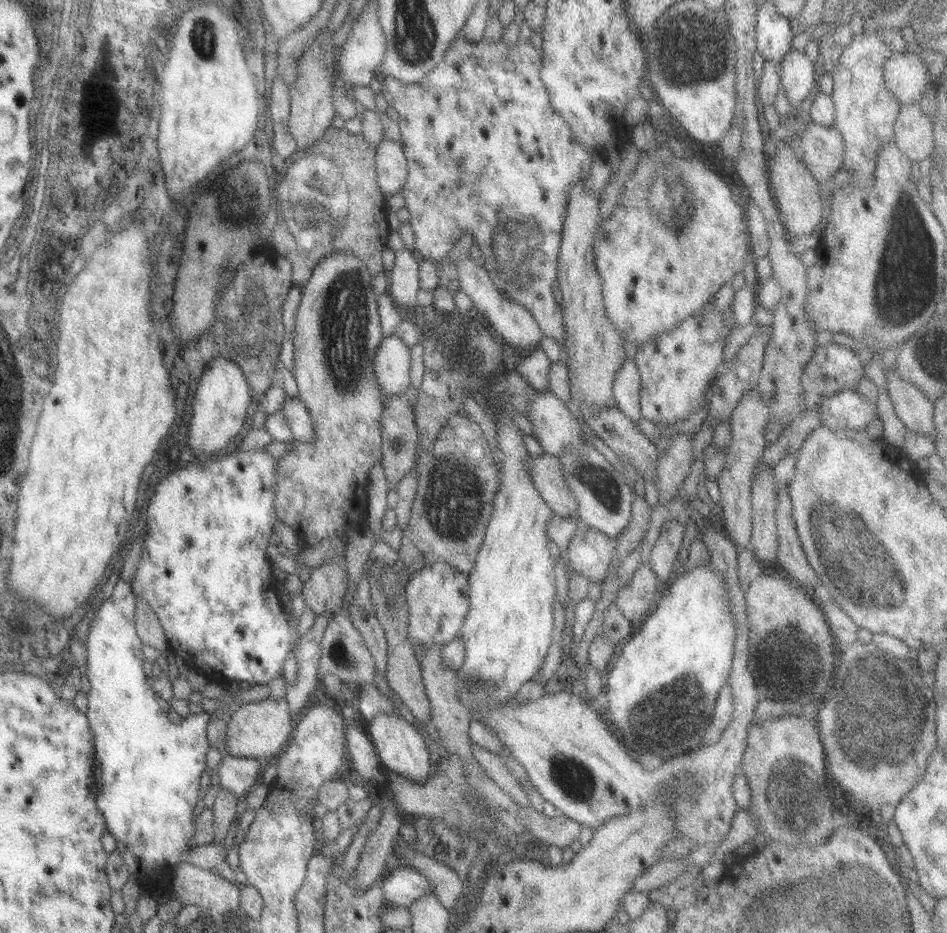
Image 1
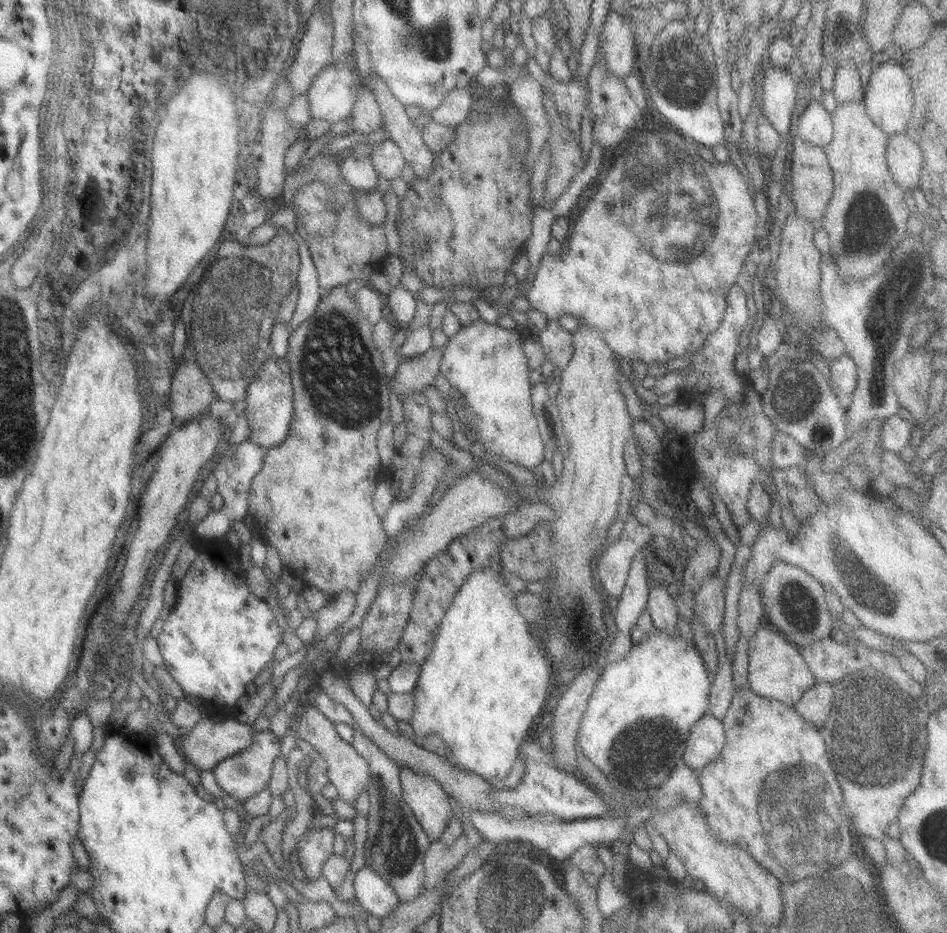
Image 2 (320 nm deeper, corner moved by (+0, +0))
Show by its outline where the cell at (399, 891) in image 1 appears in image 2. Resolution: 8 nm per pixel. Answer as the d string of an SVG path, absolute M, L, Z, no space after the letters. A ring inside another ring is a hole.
M369 866L355 872L352 886L356 902L369 916L386 917L400 902L389 884Z

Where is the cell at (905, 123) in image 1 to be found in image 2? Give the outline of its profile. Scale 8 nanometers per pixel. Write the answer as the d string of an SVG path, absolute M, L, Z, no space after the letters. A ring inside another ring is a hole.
M905 134L888 136L885 148L885 162L891 170L893 182L903 192L912 192L919 182L921 170L921 152L919 148Z

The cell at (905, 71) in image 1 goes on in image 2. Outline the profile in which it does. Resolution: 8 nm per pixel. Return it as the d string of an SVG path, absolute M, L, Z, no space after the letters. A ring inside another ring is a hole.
M879 57L874 59L869 80L863 91L863 104L869 121L887 134L899 134L907 128L912 116L912 88L909 77L899 65L899 61L893 61Z

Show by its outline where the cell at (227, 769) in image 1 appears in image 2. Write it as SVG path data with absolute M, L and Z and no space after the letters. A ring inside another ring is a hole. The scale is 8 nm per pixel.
M265 731L253 734L253 740L251 740L251 744L245 750L223 759L212 768L211 771L217 786L223 793L237 802L241 802L255 794L255 792L266 788L270 777L271 765L275 757L280 753L279 743L280 739L271 732Z

